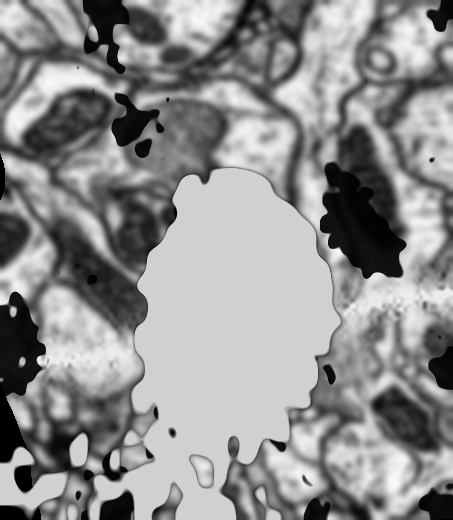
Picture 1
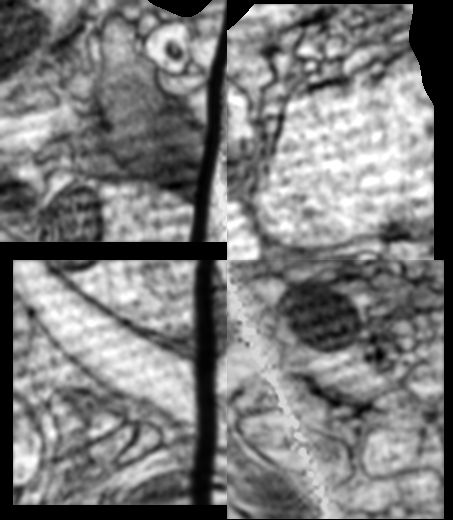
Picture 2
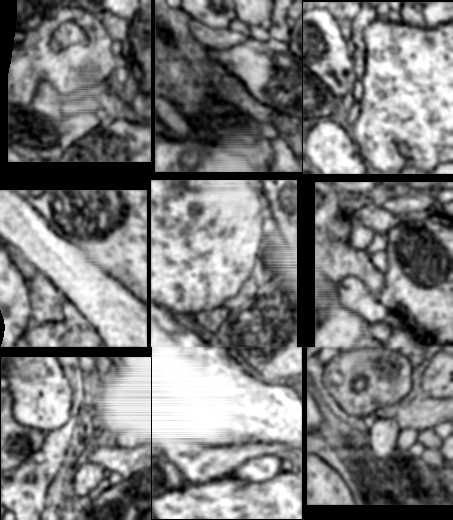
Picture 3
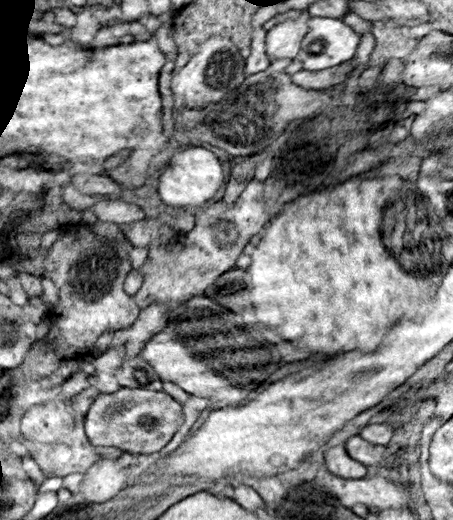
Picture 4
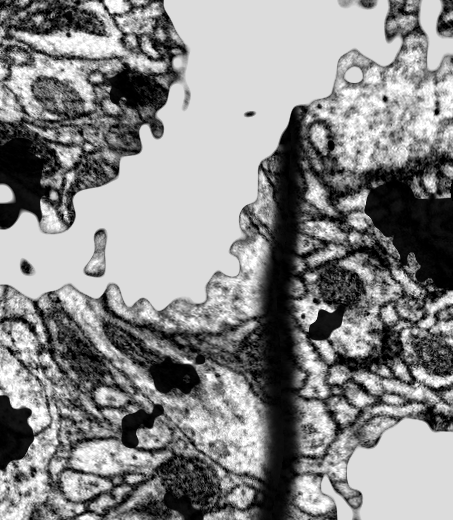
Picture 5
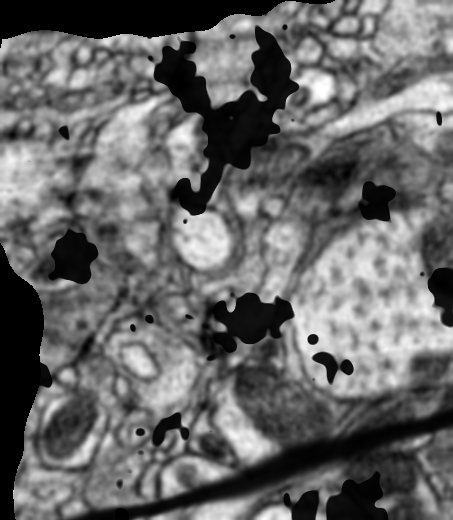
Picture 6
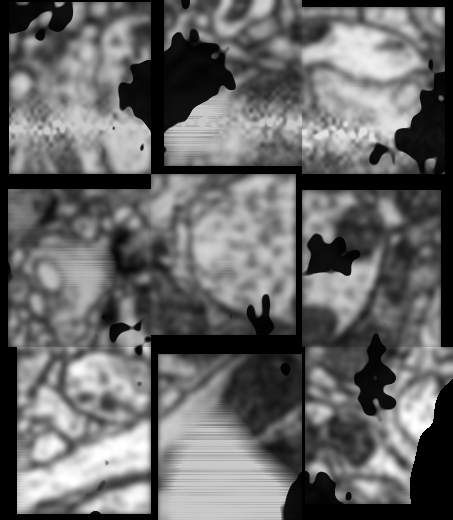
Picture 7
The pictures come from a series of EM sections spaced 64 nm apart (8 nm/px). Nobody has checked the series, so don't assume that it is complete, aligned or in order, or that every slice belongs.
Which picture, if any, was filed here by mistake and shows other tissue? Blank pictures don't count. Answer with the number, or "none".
1

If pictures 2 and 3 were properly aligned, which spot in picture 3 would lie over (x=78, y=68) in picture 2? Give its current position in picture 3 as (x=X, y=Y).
(x=110, y=8)

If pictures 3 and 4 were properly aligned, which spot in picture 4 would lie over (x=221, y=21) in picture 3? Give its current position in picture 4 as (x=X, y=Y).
(x=311, y=62)

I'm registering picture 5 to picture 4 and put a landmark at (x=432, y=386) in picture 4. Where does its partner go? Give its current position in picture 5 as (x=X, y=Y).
(x=46, y=333)

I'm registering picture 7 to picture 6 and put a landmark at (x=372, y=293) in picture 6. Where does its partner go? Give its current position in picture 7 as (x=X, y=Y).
(x=283, y=223)

